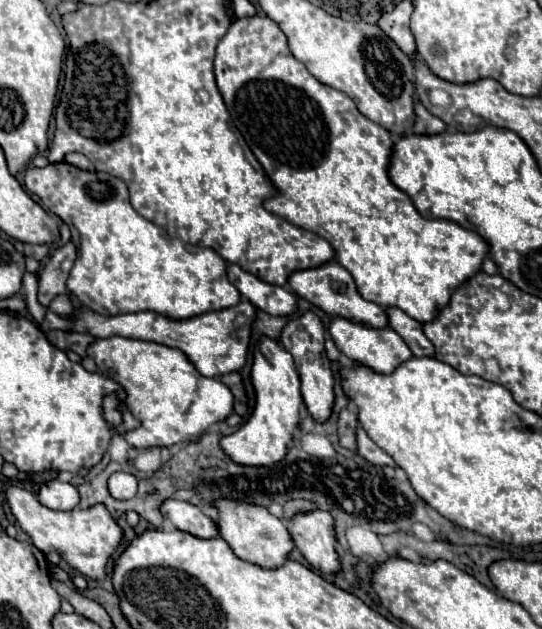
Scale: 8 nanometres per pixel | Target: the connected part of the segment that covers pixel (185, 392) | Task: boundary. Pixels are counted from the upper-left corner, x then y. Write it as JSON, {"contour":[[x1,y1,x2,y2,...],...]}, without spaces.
{"contour":[[114,335,96,339,88,347,88,355,96,361,102,375,120,383,126,393,122,403,140,421,140,427,122,433,134,449,176,445,200,435,206,427,224,421,232,413,234,397,230,389,218,379,202,377,194,363,174,347]]}

